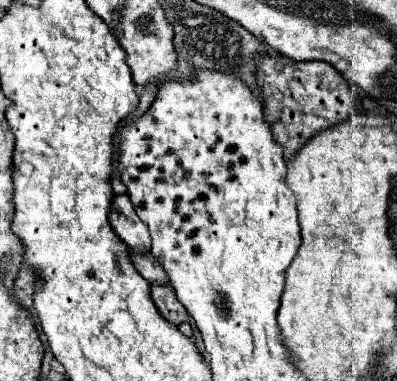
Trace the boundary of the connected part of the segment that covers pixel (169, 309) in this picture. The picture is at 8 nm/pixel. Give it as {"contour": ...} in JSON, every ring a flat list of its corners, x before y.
{"contour":[[151,284,151,300,153,300,155,308,159,310,159,314,165,320,169,320,171,324,177,326,177,324,189,320,185,306,177,300,177,296,169,284]]}

